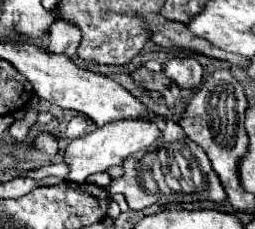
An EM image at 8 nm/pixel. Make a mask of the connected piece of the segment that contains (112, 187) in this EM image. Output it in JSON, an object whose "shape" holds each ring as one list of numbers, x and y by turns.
{"shape":[[127,162,123,166,125,174,121,178,115,178,111,184,109,184,109,192,111,194,117,194,121,192,125,198,127,198,127,204,131,210,143,210,151,204,157,204,159,202,159,196,153,196,137,178,137,164,139,162]]}

